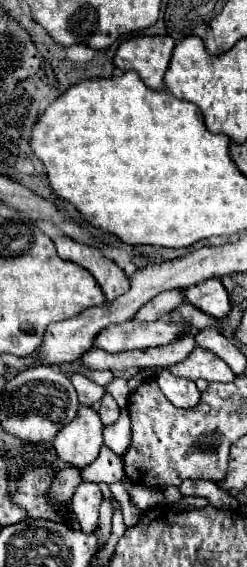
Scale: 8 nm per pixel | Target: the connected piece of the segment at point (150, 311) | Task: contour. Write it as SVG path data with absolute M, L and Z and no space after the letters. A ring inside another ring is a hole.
M170 289L170 291L162 291L160 295L156 295L150 303L146 303L138 313L136 319L140 321L158 321L158 319L168 319L170 313L182 305L186 301L184 297L184 289Z

